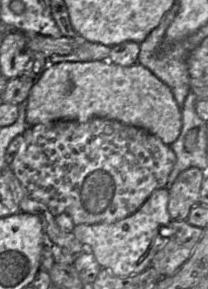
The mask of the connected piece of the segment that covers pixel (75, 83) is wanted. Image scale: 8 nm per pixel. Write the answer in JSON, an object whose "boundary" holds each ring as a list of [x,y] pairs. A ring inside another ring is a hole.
{"boundary":[[[47,59],[47,67],[35,80],[34,85],[27,99],[26,122],[28,124],[28,127],[32,127],[37,124],[47,123],[51,121],[76,121],[76,122],[84,123],[94,118],[114,120],[125,125],[144,129],[147,132],[160,138],[162,142],[166,145],[172,144],[178,138],[182,127],[181,111],[178,104],[175,101],[175,98],[170,88],[143,65],[139,63],[135,63],[130,66],[120,66],[110,62],[109,60],[94,60],[94,61],[85,61],[85,62],[63,61],[55,64],[48,64],[48,59]]]}

